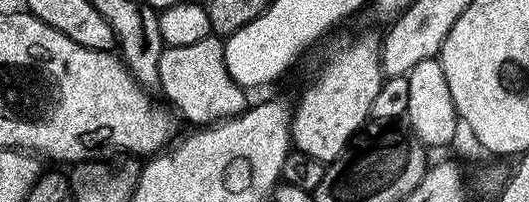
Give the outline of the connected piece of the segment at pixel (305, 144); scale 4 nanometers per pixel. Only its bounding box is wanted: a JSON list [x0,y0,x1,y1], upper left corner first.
[290,34,384,163]

